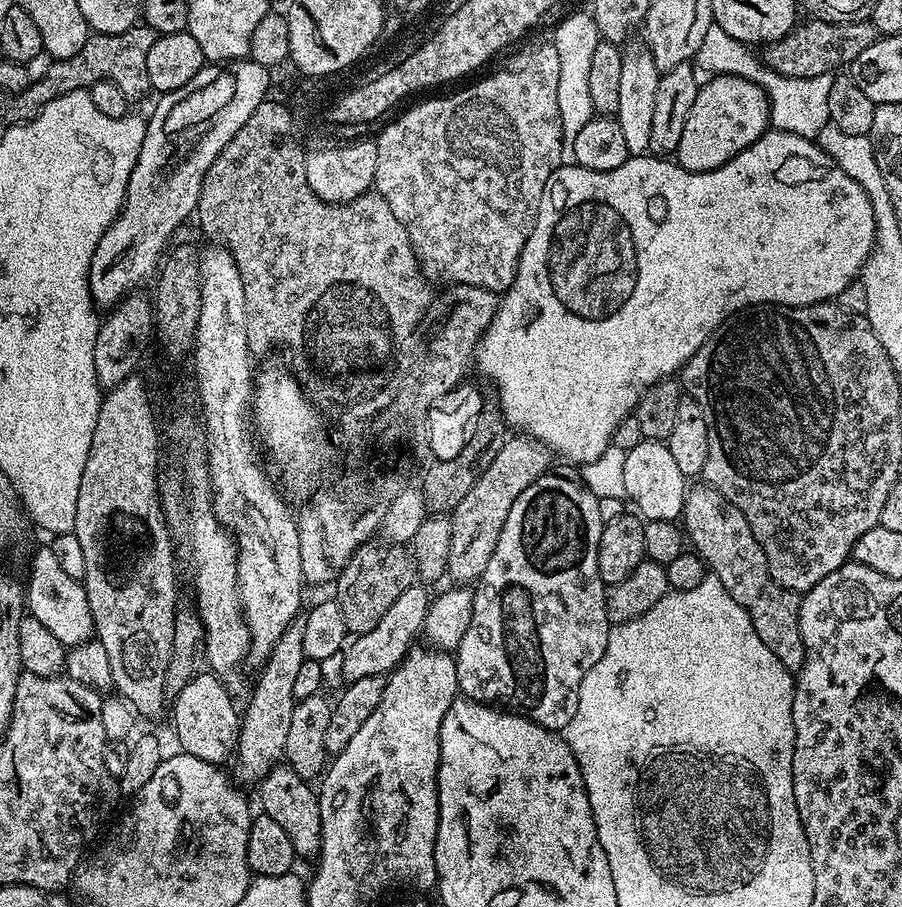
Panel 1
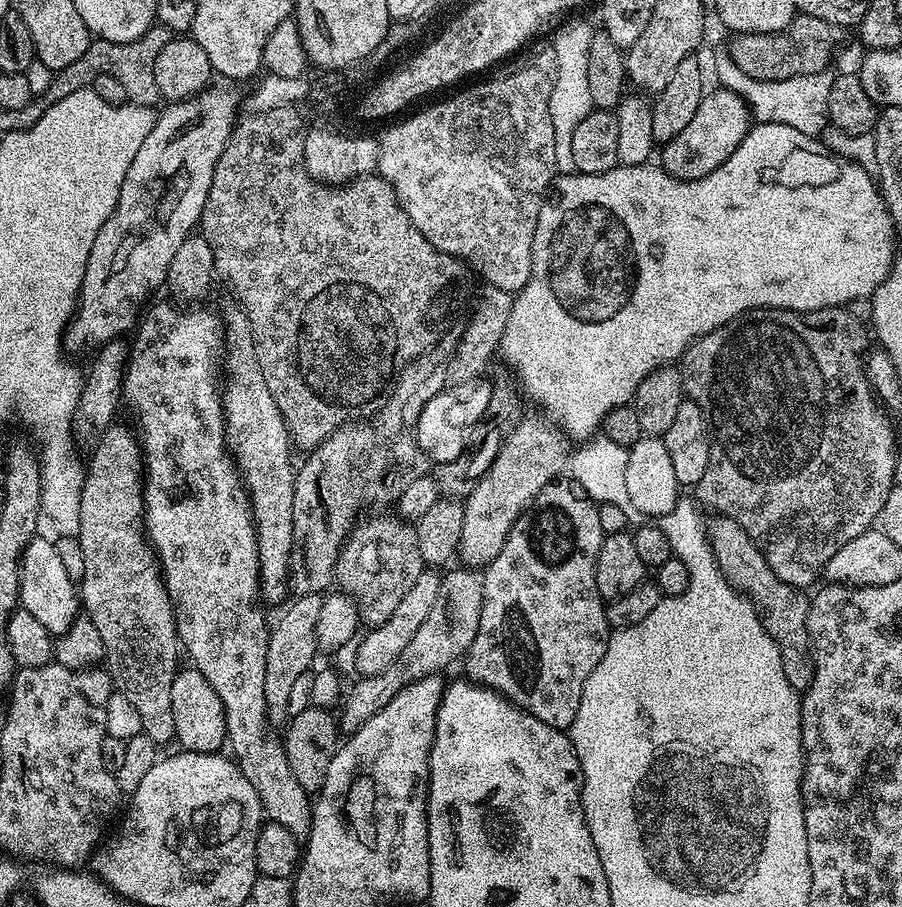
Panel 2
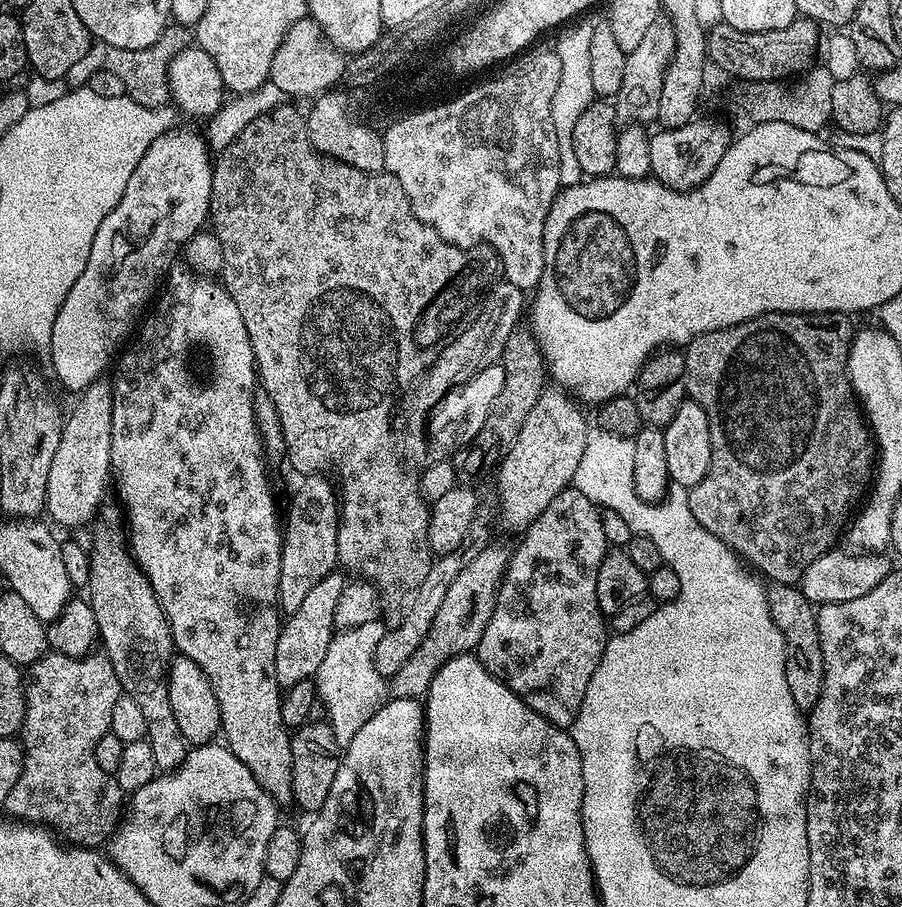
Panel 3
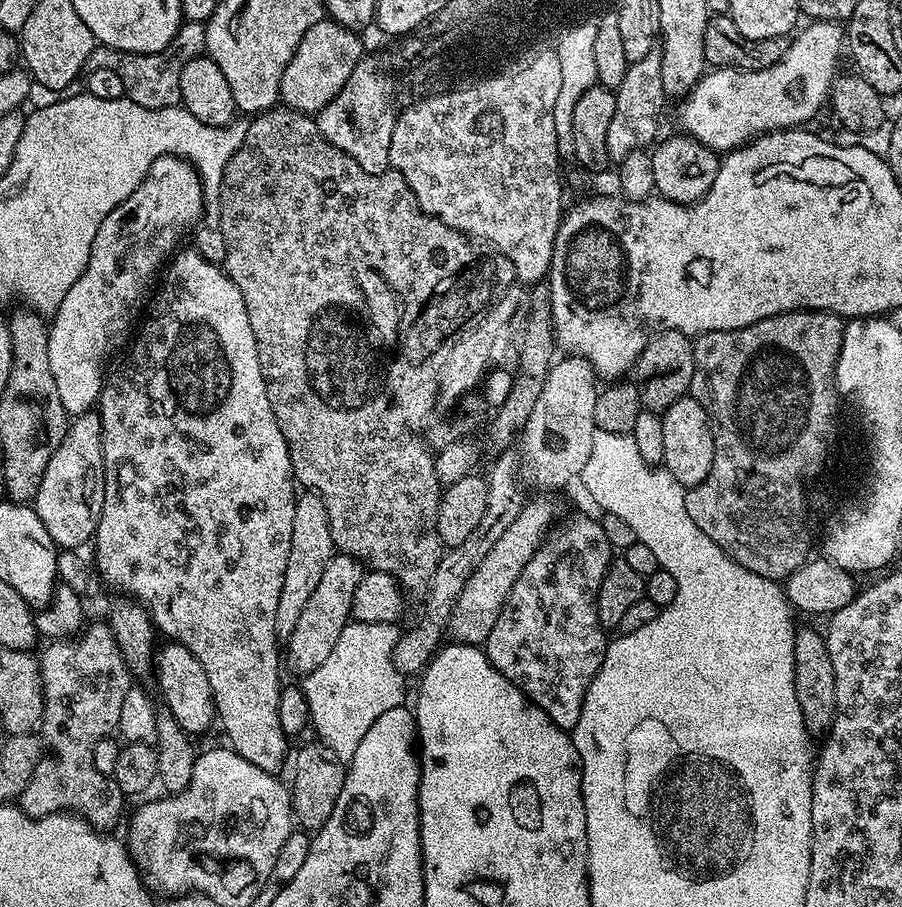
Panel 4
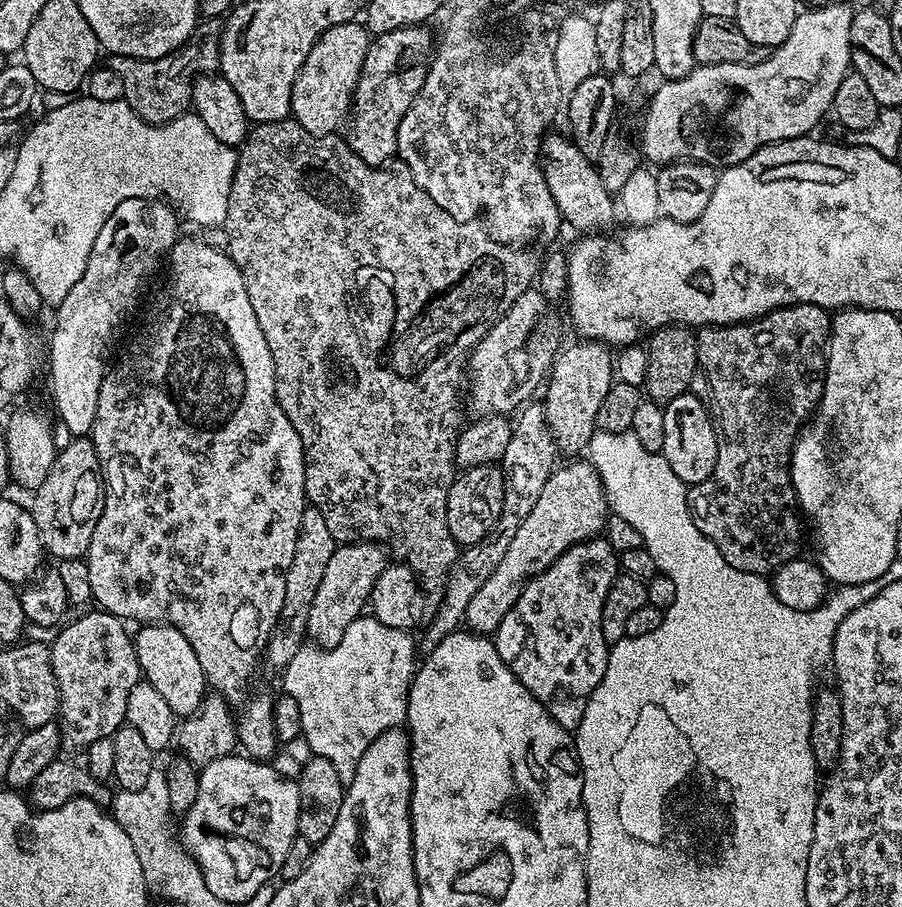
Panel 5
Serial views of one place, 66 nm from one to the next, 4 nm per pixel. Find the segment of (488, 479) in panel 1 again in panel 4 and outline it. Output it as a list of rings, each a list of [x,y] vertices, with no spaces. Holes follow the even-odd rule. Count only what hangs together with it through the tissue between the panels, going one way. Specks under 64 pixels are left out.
[[[568,354],[565,360],[557,359],[549,367],[542,382],[542,394],[530,410],[530,418],[522,433],[522,472],[544,494],[552,494],[555,488],[564,488],[584,471],[590,459],[590,446],[594,446],[594,434],[598,431],[594,422],[594,402],[598,391],[598,377],[588,360]]]

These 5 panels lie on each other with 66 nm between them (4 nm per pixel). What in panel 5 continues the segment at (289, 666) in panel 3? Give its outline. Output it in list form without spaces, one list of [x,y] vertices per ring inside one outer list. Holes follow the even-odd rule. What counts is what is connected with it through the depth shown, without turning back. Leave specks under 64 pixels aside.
[[[357,542],[336,546],[310,605],[306,621],[307,639],[322,648],[338,646],[338,642],[342,642],[342,634],[346,634],[346,626],[350,626],[350,622],[357,620],[369,607],[368,598],[374,582],[378,582],[378,574],[382,574],[389,563],[385,549],[379,544]]]

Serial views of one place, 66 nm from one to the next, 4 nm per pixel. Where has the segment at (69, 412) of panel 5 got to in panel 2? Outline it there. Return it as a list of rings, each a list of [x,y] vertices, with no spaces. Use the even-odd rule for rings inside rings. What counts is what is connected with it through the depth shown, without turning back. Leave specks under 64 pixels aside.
[[[215,88],[205,91],[202,99],[169,103],[168,109],[157,115],[138,154],[134,154],[134,162],[130,162],[130,170],[126,170],[126,178],[122,178],[122,190],[118,194],[116,208],[110,218],[106,218],[102,230],[98,230],[94,246],[90,246],[90,258],[86,262],[86,274],[82,278],[78,297],[78,315],[64,332],[64,347],[69,353],[84,352],[87,348],[99,350],[111,340],[131,333],[142,312],[140,304],[147,305],[148,296],[165,287],[168,267],[178,246],[182,246],[185,238],[193,235],[194,229],[199,225],[202,206],[206,206],[206,194],[210,194],[214,166],[232,133],[232,115],[236,108],[238,112],[238,100],[236,104],[231,90]]]

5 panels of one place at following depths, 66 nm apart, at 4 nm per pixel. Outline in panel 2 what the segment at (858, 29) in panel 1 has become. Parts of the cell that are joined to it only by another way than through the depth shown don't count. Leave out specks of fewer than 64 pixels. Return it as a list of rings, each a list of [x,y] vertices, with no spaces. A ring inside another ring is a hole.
[[[797,14],[777,32],[737,32],[731,38],[726,55],[740,70],[758,80],[798,78],[800,75],[818,74],[832,63],[832,51],[840,44],[845,29],[822,18]]]

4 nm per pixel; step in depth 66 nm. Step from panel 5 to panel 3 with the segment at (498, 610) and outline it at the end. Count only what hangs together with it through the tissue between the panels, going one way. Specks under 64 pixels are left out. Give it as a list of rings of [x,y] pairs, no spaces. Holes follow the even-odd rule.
[[[492,544],[482,549],[473,559],[464,564],[454,578],[438,611],[431,622],[426,638],[416,648],[410,659],[402,664],[388,680],[388,690],[393,697],[417,699],[427,695],[434,675],[450,658],[467,655],[481,641],[482,633],[493,613],[496,594],[503,580],[504,571],[511,556],[509,545]]]

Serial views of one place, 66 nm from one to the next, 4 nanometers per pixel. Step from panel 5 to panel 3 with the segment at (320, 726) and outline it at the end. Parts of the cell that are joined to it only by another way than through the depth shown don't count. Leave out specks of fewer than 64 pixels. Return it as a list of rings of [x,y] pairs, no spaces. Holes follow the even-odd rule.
[[[375,619],[362,622],[362,626],[337,631],[314,677],[316,694],[326,710],[327,723],[342,746],[353,740],[354,734],[386,700],[386,677],[376,668],[376,647],[378,642],[382,642],[386,631],[385,625],[380,623],[379,619]]]

